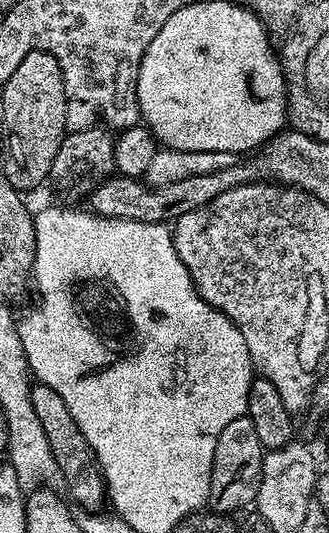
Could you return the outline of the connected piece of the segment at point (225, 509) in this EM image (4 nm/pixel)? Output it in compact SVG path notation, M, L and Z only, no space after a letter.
M237 417L220 432L213 457L212 476L209 477L209 505L218 514L232 514L232 511L250 505L257 499L257 481L262 474L262 459L264 448L252 420L247 417Z

